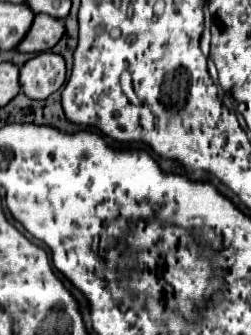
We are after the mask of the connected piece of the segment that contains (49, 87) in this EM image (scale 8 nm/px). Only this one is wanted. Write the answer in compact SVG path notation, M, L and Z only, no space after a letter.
M38 53L20 67L22 93L30 99L46 99L62 87L64 79L66 63L56 53Z

